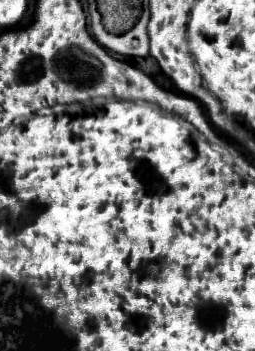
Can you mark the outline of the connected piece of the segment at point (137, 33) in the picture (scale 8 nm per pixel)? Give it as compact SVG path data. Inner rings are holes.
M142 16L132 30L120 36L112 36L110 32L104 30L102 20L90 20L90 32L102 44L104 48L118 52L122 56L144 56L142 52L148 50L148 16Z

